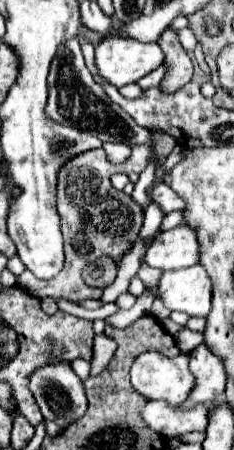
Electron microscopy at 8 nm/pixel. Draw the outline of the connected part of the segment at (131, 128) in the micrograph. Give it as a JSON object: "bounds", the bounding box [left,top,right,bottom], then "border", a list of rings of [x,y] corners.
{"bounds":[45,40,151,146],"border":[[[79,40],[65,42],[57,56],[53,58],[51,72],[49,72],[49,100],[45,106],[47,118],[53,122],[73,126],[83,132],[91,132],[103,142],[123,142],[127,146],[145,144],[151,146],[151,132],[147,128],[141,128],[127,112],[123,112],[111,98],[103,92],[103,88],[93,80],[91,72],[87,70],[83,62],[83,52],[79,46]]]}

